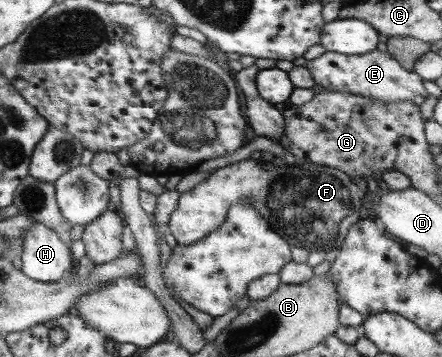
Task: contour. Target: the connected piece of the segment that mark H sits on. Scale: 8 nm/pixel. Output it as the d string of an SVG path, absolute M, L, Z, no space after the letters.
M34 222L31 228L27 229L26 239L24 239L24 246L22 254L20 255L22 262L21 270L32 279L42 283L54 283L66 277L77 265L73 260L73 252L71 247L68 247L62 239L60 234L56 233L43 223Z

